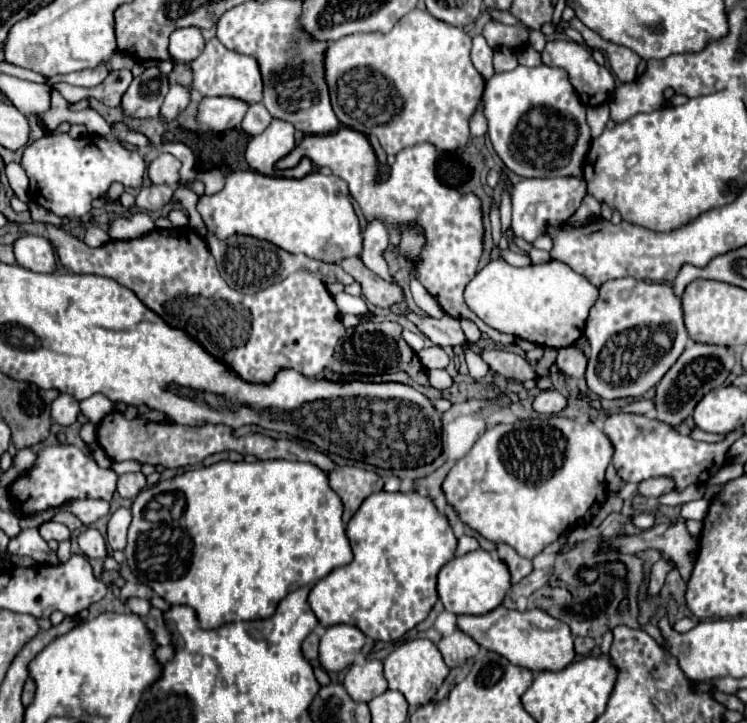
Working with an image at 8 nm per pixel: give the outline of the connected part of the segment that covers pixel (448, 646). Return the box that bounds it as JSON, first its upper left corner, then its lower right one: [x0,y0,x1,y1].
[438,629,480,667]

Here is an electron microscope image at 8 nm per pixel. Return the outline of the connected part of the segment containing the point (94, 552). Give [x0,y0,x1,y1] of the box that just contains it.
[78,527,108,559]

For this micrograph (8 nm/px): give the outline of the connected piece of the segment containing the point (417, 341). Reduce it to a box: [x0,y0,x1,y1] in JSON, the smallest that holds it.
[402,329,424,353]

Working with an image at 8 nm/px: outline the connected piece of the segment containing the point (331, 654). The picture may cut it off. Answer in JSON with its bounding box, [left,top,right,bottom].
[320,625,366,671]

